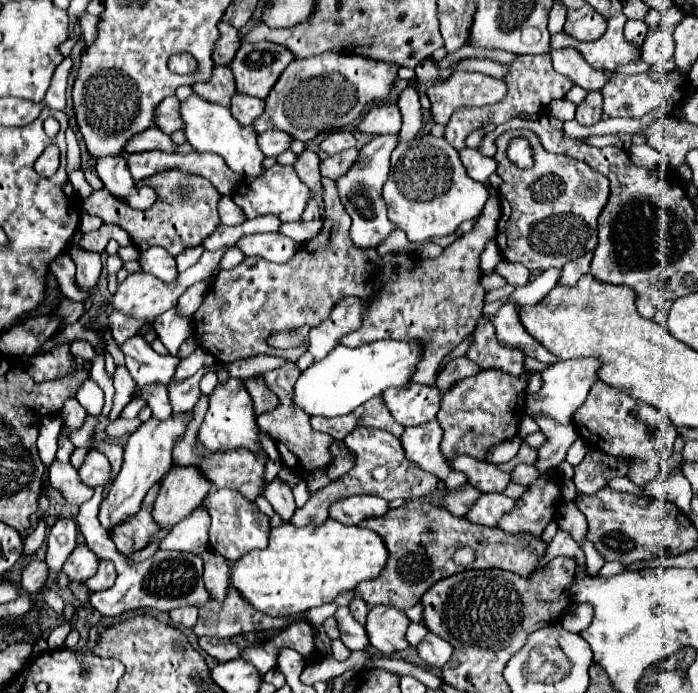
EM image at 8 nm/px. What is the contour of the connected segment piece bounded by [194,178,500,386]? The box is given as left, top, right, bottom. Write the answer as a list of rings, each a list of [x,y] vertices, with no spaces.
[[[324,178],[324,202],[326,202],[326,220],[316,238],[301,246],[294,258],[288,264],[270,264],[264,258],[258,256],[246,256],[242,264],[238,264],[232,270],[220,270],[214,278],[214,284],[210,286],[202,306],[194,314],[194,326],[196,332],[202,334],[200,346],[216,356],[216,360],[242,360],[256,354],[274,354],[284,356],[290,362],[296,362],[306,348],[288,348],[288,350],[276,350],[266,340],[272,334],[294,330],[300,324],[318,324],[322,322],[330,308],[344,296],[360,296],[370,298],[372,304],[362,320],[362,326],[354,330],[352,334],[342,338],[342,344],[346,346],[360,346],[370,344],[376,340],[424,340],[424,356],[420,356],[420,364],[416,364],[416,372],[412,374],[412,382],[436,386],[436,376],[440,372],[442,360],[464,340],[470,330],[474,330],[478,318],[482,316],[484,308],[484,296],[486,290],[480,284],[480,254],[484,252],[484,244],[496,236],[496,224],[500,218],[500,202],[498,196],[490,196],[484,212],[476,218],[476,224],[470,232],[462,234],[454,244],[444,248],[444,252],[438,258],[422,260],[418,262],[416,270],[408,272],[410,266],[414,266],[414,260],[408,254],[398,256],[384,256],[380,258],[374,248],[362,250],[352,244],[348,236],[348,214],[344,212],[344,204],[340,204],[340,194],[336,192],[336,182]]]

